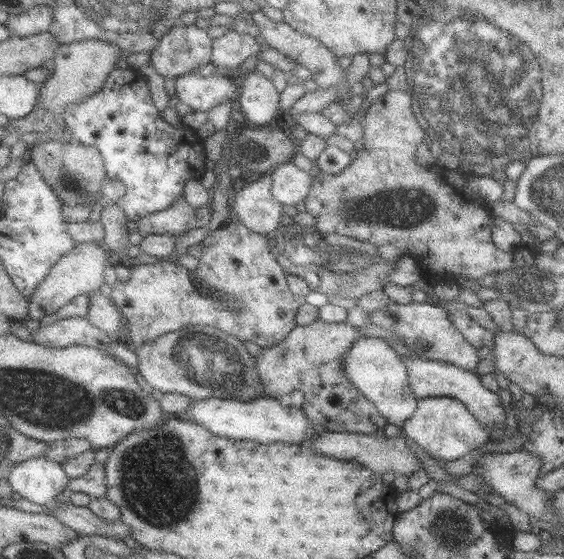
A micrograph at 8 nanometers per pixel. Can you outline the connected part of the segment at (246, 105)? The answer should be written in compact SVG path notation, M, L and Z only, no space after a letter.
M259 71L245 73L239 81L242 86L238 101L246 123L257 127L278 122L281 115L278 109L280 92L276 85Z

